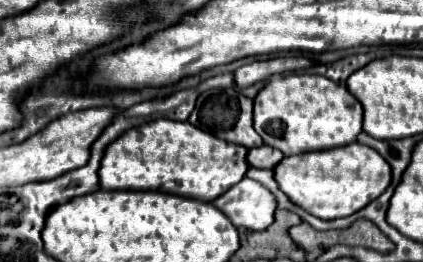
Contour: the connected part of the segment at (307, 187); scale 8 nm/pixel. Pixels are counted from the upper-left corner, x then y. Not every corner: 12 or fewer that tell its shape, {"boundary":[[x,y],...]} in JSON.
{"boundary":[[359,142],[287,156],[275,182],[323,220],[355,214],[391,182]]}

